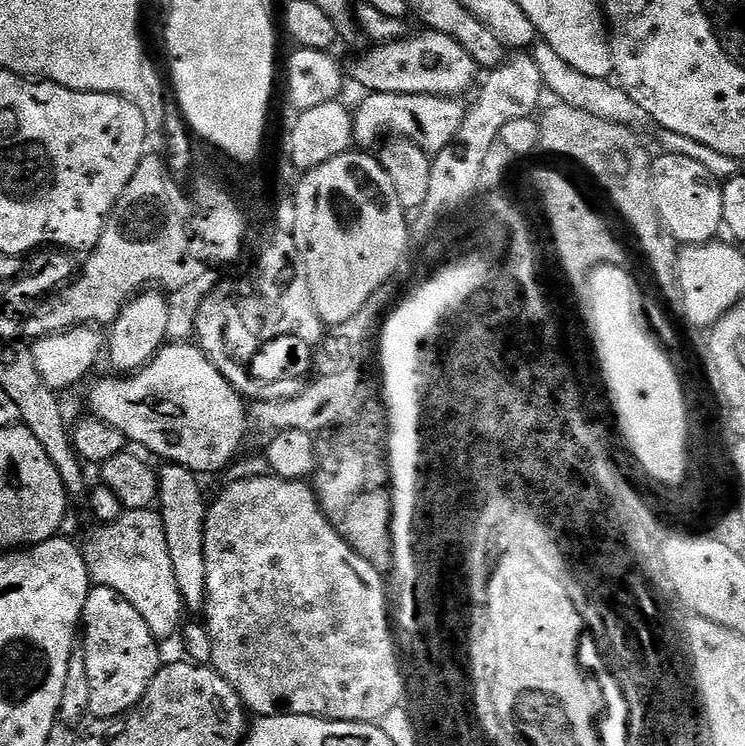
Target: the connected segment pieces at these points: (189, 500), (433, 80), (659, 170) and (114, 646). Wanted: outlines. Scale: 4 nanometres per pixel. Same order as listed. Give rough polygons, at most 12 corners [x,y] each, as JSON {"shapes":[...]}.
{"shapes":[[[159,469],[158,511],[189,609],[206,594],[201,477]],[[446,34],[377,43],[350,64],[369,93],[463,97],[474,58]],[[656,156],[654,206],[677,245],[724,228],[722,187],[692,156]],[[93,587],[82,617],[87,715],[131,713],[161,645],[122,594]]]}

